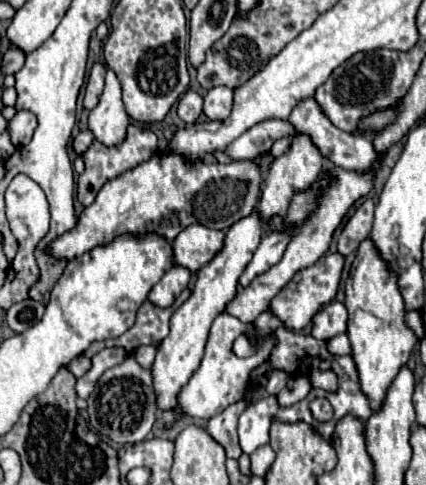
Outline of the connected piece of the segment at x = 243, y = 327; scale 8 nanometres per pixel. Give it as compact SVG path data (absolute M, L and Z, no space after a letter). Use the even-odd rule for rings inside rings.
M219 314L213 320L211 332L209 332L209 340L205 346L205 356L199 364L199 368L193 372L193 376L189 378L187 386L183 386L177 394L177 408L165 410L161 412L161 424L165 430L171 430L179 420L183 418L205 418L209 420L211 416L223 412L227 406L239 402L245 398L245 390L249 383L249 370L253 370L253 366L265 362L265 358L269 358L271 350L277 346L277 336L275 332L267 334L263 342L257 344L257 350L253 356L249 358L237 358L233 354L233 342L239 336L247 336L249 340L257 340L257 332L253 324L245 324L239 318L233 318L229 314Z

